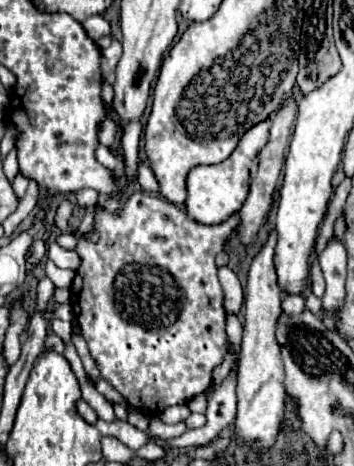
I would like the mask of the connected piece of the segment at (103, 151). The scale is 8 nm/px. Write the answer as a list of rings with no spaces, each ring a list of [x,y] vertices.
[[[103,144],[97,146],[97,150],[95,150],[95,158],[97,158],[97,162],[101,162],[105,168],[111,168],[111,170],[123,174],[123,168],[121,168],[119,160],[117,160],[117,158],[115,158]]]

